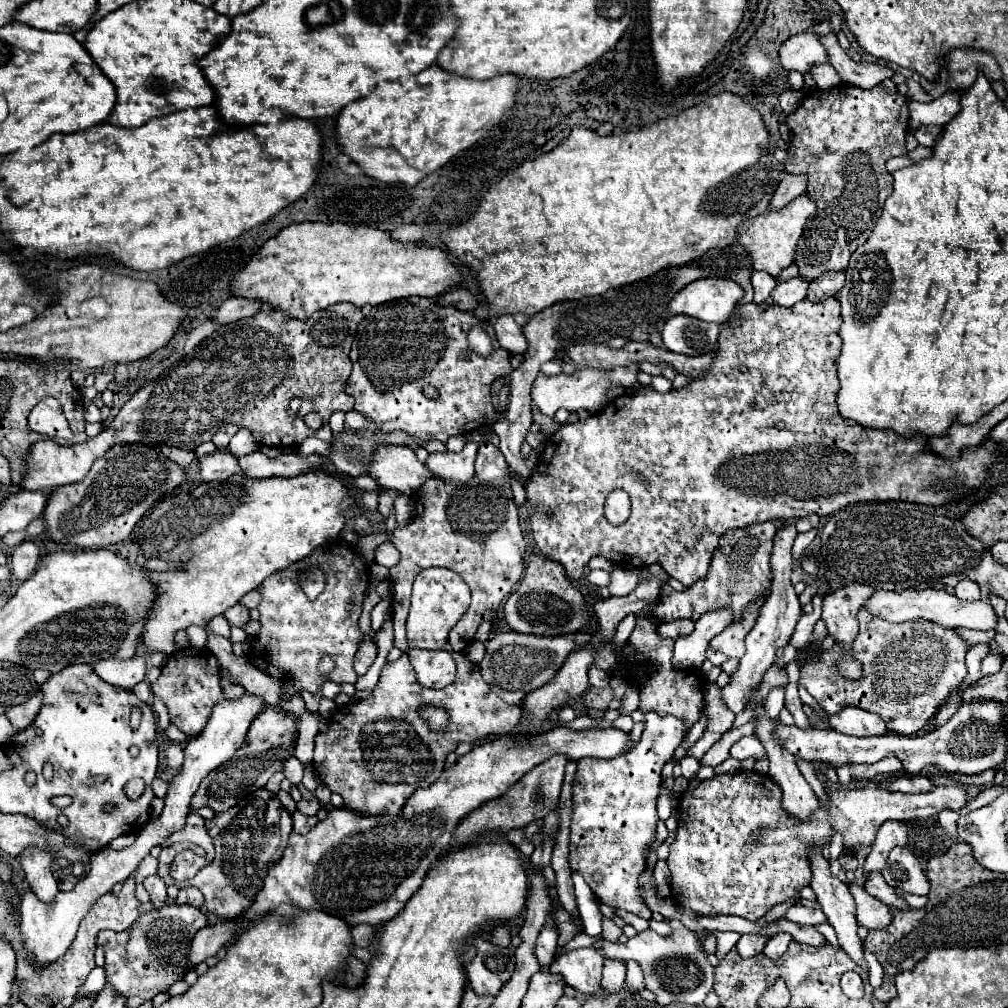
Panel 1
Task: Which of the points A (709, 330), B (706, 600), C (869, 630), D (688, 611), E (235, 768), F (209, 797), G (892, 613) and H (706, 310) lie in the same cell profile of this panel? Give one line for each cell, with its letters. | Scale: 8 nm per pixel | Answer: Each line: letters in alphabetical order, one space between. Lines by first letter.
A
B D
C
E F
G
H

